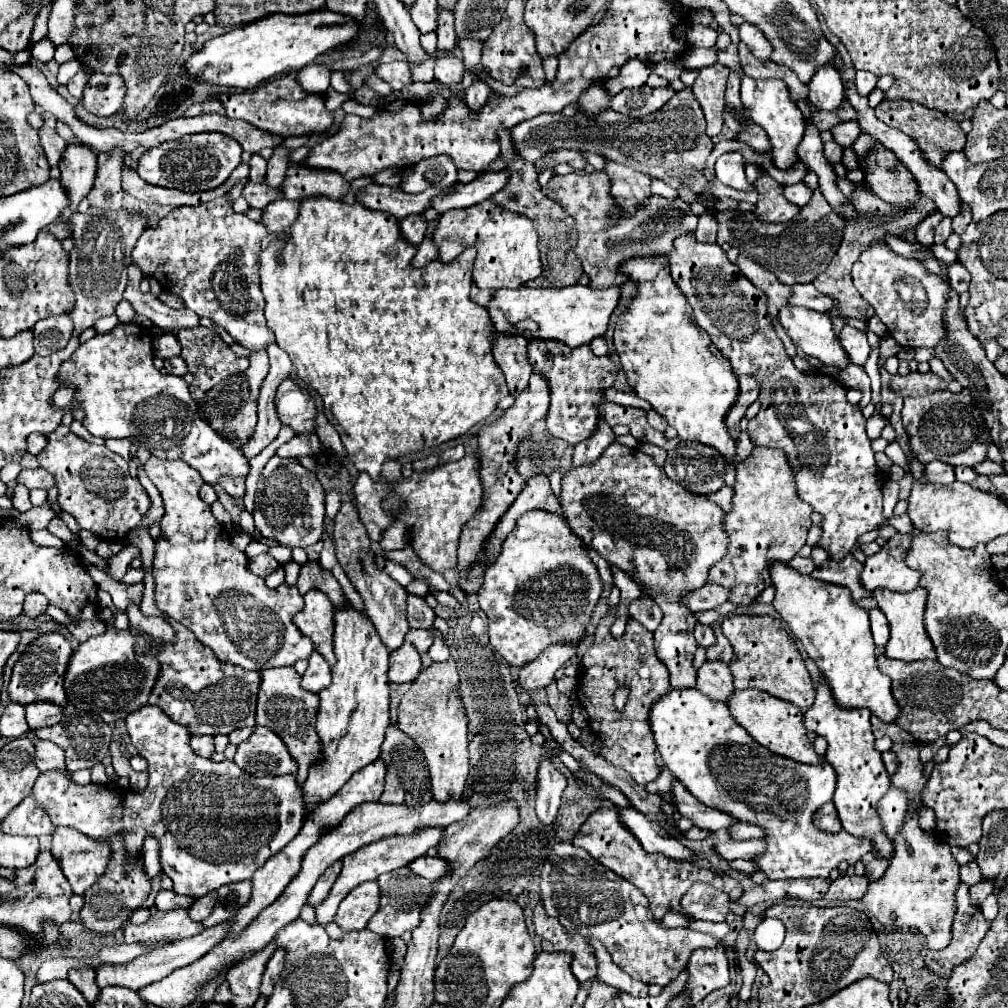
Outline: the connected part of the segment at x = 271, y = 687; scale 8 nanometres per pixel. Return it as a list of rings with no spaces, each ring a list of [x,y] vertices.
[[[291,666],[281,668],[281,670],[263,670],[261,674],[263,674],[263,682],[261,682],[259,700],[257,700],[257,726],[269,728],[285,742],[289,754],[299,764],[295,780],[299,786],[303,786],[309,776],[309,768],[323,760],[321,740],[315,730],[319,696],[313,692],[307,692],[299,686],[301,676]]]

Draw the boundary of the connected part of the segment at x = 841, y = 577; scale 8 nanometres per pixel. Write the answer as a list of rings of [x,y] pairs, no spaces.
[[[849,554],[849,558],[845,558],[841,562],[829,562],[827,560],[819,568],[815,568],[811,572],[811,576],[817,580],[823,580],[823,582],[829,582],[829,584],[845,586],[851,590],[851,598],[859,600],[859,598],[867,596],[865,590],[861,590],[861,582],[857,582],[861,570],[863,570],[863,564]]]

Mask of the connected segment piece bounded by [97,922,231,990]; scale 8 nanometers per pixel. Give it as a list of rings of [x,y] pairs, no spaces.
[[[221,922],[213,928],[205,928],[201,934],[193,936],[193,938],[185,938],[185,942],[175,942],[173,946],[165,946],[165,950],[157,950],[157,954],[143,954],[139,958],[135,958],[133,962],[127,964],[101,964],[97,968],[97,984],[101,988],[105,986],[123,986],[129,990],[141,990],[141,986],[147,986],[149,982],[157,982],[165,976],[169,976],[173,970],[195,962],[197,958],[201,958],[203,954],[207,954],[213,946],[217,946],[231,930],[229,922]]]

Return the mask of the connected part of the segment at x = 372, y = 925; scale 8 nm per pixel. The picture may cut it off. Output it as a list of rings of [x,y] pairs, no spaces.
[[[407,866],[397,868],[389,874],[383,874],[377,882],[381,886],[381,894],[383,894],[381,896],[381,908],[369,920],[367,928],[377,932],[383,938],[395,938],[395,936],[401,936],[403,932],[411,932],[419,922],[421,906],[425,906],[425,902],[429,900],[429,892],[433,888],[433,882],[429,882],[425,878],[417,878],[417,874],[413,874]]]

